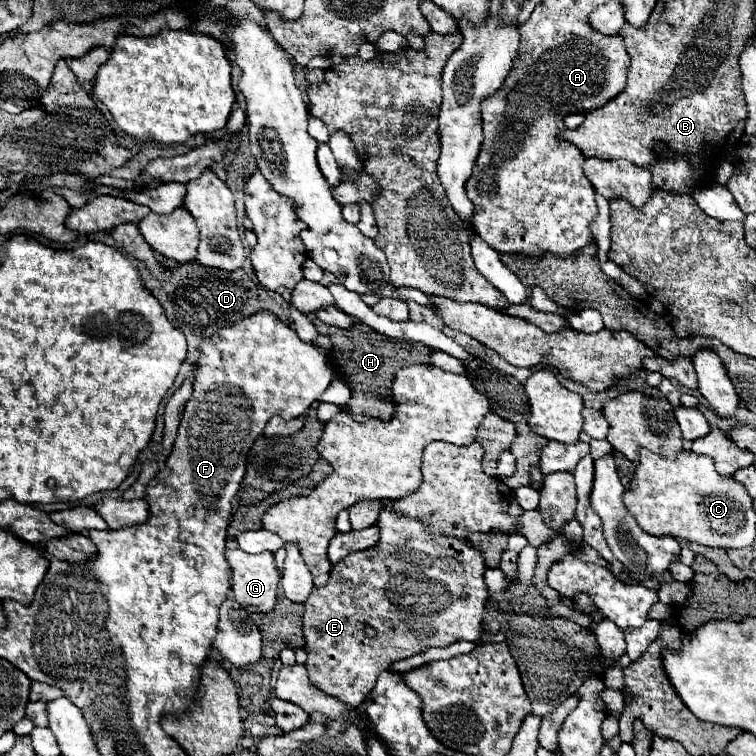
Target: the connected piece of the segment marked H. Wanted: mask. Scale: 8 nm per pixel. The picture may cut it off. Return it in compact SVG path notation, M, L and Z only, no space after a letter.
M311 316L311 322L317 326L319 334L327 334L333 340L333 352L329 354L331 366L337 366L339 370L349 374L349 388L353 392L353 398L343 404L343 408L353 412L357 422L365 422L369 418L391 420L397 414L397 404L391 400L391 386L395 382L395 374L411 364L431 364L433 348L429 346L381 336L365 324L357 324L351 330L343 330L327 326L315 316Z

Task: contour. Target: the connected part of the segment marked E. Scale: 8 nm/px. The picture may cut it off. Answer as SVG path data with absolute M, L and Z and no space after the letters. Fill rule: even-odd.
M385 504L383 512L379 514L379 528L381 528L381 538L375 546L367 548L367 550L359 550L349 554L347 558L343 558L341 562L331 566L331 574L329 574L329 582L325 586L315 586L305 602L305 614L303 614L303 636L305 636L305 652L307 652L307 672L311 682L321 688L327 694L333 694L335 698L339 698L345 704L361 704L365 700L365 696L375 688L377 676L383 670L389 670L389 664L401 658L409 658L413 654L421 654L433 646L451 646L459 640L469 640L469 642L477 642L477 636L481 634L481 616L483 616L483 608L485 608L485 582L483 582L483 574L485 574L485 562L483 556L479 554L479 550L473 550L473 546L467 540L453 540L449 536L441 536L441 532L431 532L429 528L425 528L423 524L419 524L417 520L409 520L403 516L397 516L391 508L391 504ZM365 624L373 624L373 628L377 630L375 638L369 638L363 632Z

